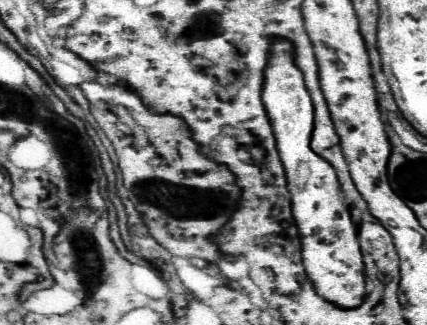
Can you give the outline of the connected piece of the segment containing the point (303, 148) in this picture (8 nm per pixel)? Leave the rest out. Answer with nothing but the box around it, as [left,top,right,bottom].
[264,38,364,308]

